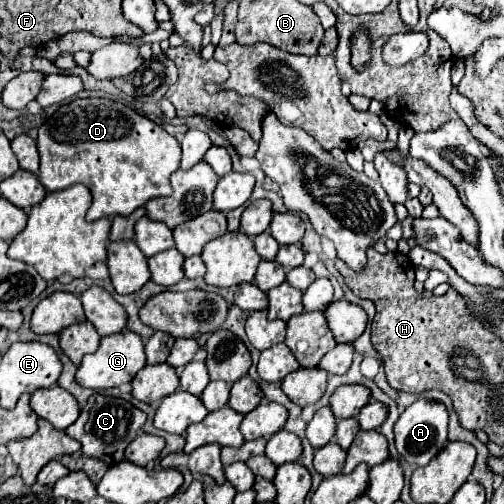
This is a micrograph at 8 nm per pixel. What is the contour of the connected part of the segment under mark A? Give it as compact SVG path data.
M418 399L410 407L406 407L400 415L400 419L394 425L394 439L396 439L396 449L402 455L404 461L408 461L412 467L426 465L432 457L442 451L448 443L448 411L442 403L436 401L426 401Z

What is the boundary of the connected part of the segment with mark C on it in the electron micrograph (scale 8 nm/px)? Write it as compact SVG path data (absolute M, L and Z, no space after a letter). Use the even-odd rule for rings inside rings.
M96 393L86 401L76 423L72 423L66 429L66 435L76 439L82 445L82 455L102 459L106 465L114 465L124 459L126 445L138 435L144 421L146 421L146 415L140 409L136 409L132 403L118 397Z

